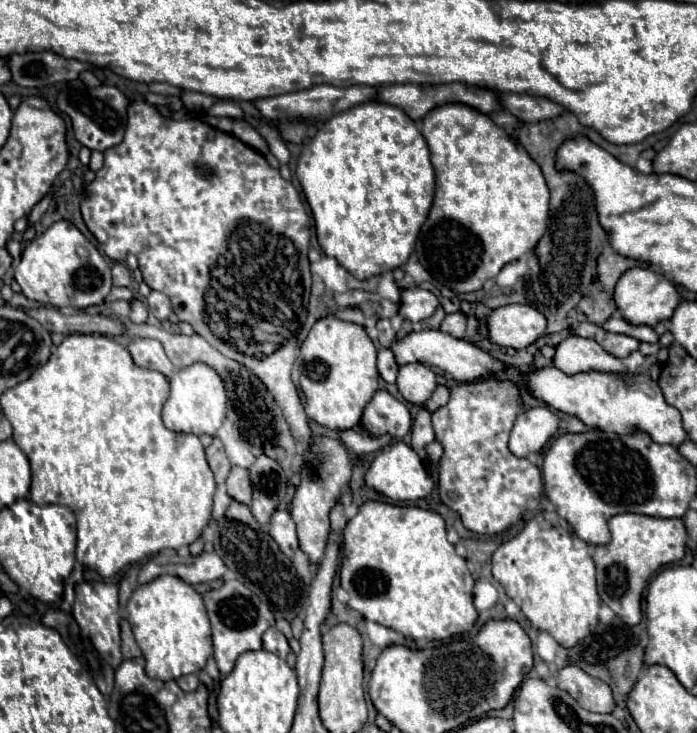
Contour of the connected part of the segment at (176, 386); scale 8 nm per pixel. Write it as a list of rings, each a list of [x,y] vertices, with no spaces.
[[[196,363],[176,371],[170,377],[170,397],[164,403],[162,419],[164,419],[164,425],[172,431],[194,433],[194,435],[202,435],[202,433],[216,435],[216,431],[220,429],[226,417],[226,403],[228,403],[226,387],[220,375],[212,367],[204,363]]]

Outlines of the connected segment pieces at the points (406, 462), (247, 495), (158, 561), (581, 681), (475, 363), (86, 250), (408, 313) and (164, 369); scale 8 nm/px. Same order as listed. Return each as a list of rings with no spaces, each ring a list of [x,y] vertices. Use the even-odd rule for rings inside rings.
[[[398,441],[398,443],[392,443],[392,445],[384,447],[374,457],[374,461],[370,463],[370,467],[364,475],[364,483],[368,487],[372,487],[374,491],[386,495],[392,501],[416,501],[416,499],[422,499],[422,497],[430,495],[432,487],[434,487],[424,463],[416,455],[416,451],[410,445],[406,445],[404,441]]]
[[[232,467],[228,479],[226,479],[226,487],[228,487],[228,495],[234,497],[240,503],[250,505],[252,501],[252,483],[248,477],[248,469],[242,467]]]
[[[174,551],[158,553],[152,559],[148,559],[140,573],[138,583],[148,583],[160,575],[174,575],[182,581],[196,585],[196,583],[212,583],[216,579],[222,579],[226,573],[224,561],[216,553],[202,553],[198,557],[182,557]]]
[[[576,665],[560,669],[556,679],[558,687],[568,691],[584,709],[594,713],[612,713],[614,697],[604,681],[590,677]]]
[[[426,329],[426,331],[412,331],[402,339],[396,339],[390,345],[390,351],[394,353],[394,359],[398,365],[406,365],[406,363],[422,363],[428,369],[432,369],[436,375],[442,375],[446,379],[454,379],[458,383],[464,381],[474,381],[474,379],[482,379],[488,377],[492,373],[498,373],[504,369],[504,365],[496,359],[492,359],[486,351],[478,349],[476,345],[452,337],[450,333],[444,333],[440,329]]]
[[[56,221],[38,239],[34,239],[24,251],[22,261],[14,273],[22,293],[36,303],[52,307],[78,307],[86,309],[104,303],[112,287],[110,265],[98,253],[98,249],[70,223]]]
[[[408,287],[408,289],[400,291],[398,315],[402,319],[418,323],[422,319],[428,319],[436,311],[438,305],[440,305],[440,301],[430,291],[420,289],[420,287]]]
[[[136,337],[136,339],[130,341],[128,351],[130,351],[130,355],[132,355],[132,359],[134,359],[134,363],[138,367],[160,371],[166,377],[170,377],[172,371],[174,371],[170,359],[164,353],[164,347],[156,339],[140,339],[140,337]]]

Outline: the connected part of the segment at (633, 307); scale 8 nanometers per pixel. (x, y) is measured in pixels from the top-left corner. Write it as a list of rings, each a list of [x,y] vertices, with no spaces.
[[[634,267],[618,279],[614,287],[614,303],[616,303],[616,309],[630,325],[656,327],[660,321],[666,321],[672,317],[676,305],[680,303],[680,297],[678,297],[676,285],[670,279],[666,279],[662,273],[652,271],[650,267]]]

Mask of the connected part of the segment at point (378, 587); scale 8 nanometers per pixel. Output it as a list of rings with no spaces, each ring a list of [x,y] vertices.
[[[368,501],[364,503],[360,509],[358,509],[358,515],[354,519],[350,519],[344,527],[344,557],[342,557],[342,567],[340,567],[340,585],[342,589],[350,595],[350,609],[358,611],[364,619],[368,621],[374,621],[374,623],[380,623],[384,627],[390,627],[398,633],[402,633],[404,637],[412,637],[412,639],[428,639],[428,641],[444,641],[444,639],[450,639],[454,635],[460,635],[464,631],[470,631],[478,619],[478,611],[474,607],[474,593],[472,593],[472,587],[474,587],[474,577],[472,573],[468,571],[468,563],[464,557],[460,557],[456,551],[454,551],[454,545],[448,543],[446,539],[446,527],[444,527],[444,519],[434,513],[434,511],[426,511],[426,509],[420,509],[420,507],[398,507],[398,505],[390,505],[390,503],[378,503],[378,501]]]

